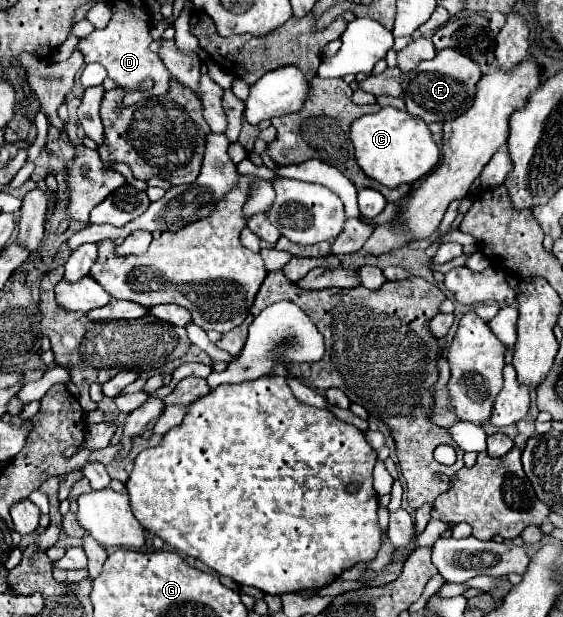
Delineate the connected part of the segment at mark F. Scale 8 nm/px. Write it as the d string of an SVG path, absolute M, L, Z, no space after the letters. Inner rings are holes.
M442 49L432 61L422 61L416 69L402 75L402 89L406 109L412 117L424 119L426 123L444 123L460 117L474 103L476 83L480 81L482 71L476 61L460 55L454 49Z

